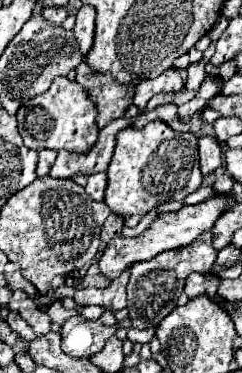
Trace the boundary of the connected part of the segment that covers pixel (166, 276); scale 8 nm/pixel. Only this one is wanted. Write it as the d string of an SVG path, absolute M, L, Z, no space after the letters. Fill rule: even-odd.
M205 232L193 244L183 246L181 250L161 252L151 260L133 264L129 268L129 284L127 284L127 310L129 310L127 318L131 320L131 328L135 330L155 328L175 308L173 304L183 292L185 278L193 272L207 274L215 264L215 258L217 250L213 250L211 246L211 232Z

